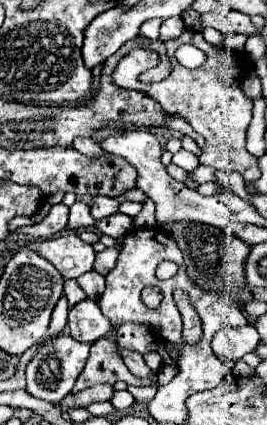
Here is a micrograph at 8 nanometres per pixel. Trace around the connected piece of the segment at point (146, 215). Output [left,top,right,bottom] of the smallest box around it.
[133,198,156,229]

